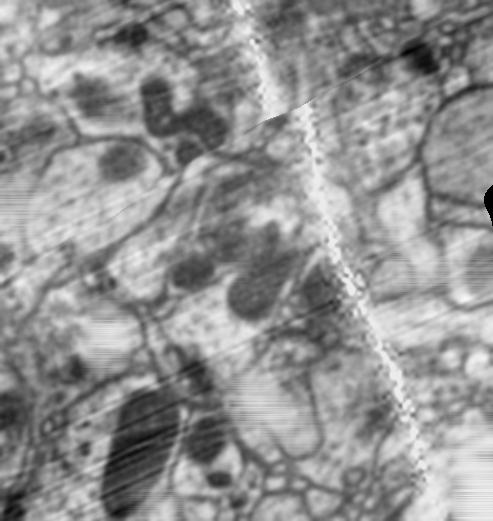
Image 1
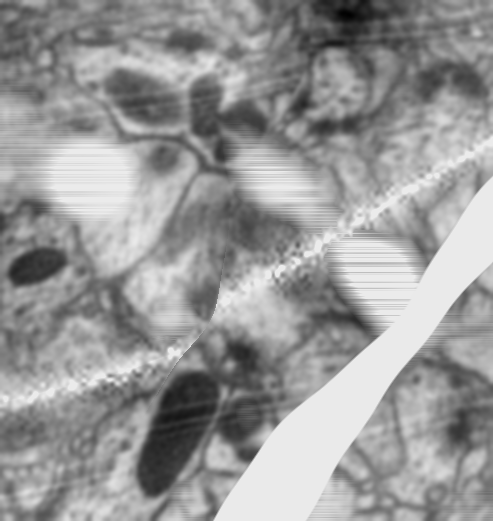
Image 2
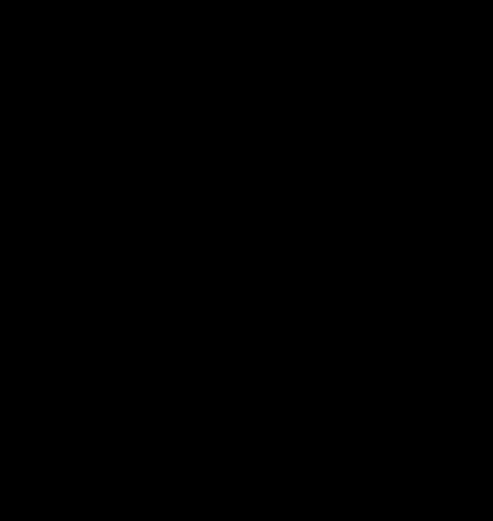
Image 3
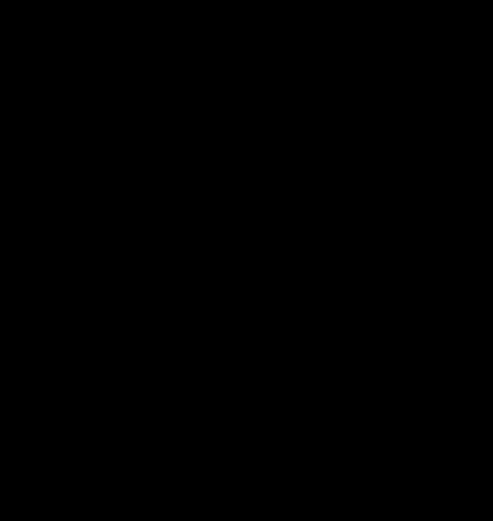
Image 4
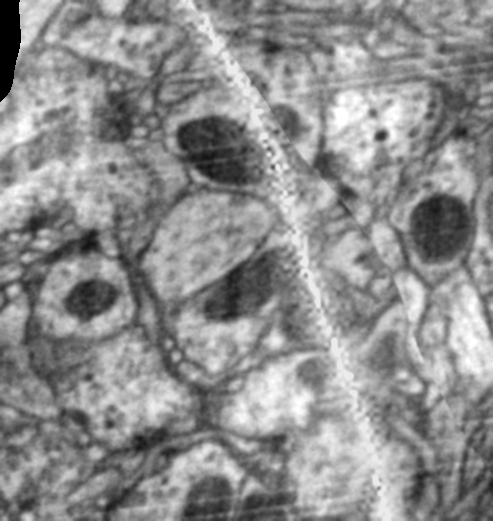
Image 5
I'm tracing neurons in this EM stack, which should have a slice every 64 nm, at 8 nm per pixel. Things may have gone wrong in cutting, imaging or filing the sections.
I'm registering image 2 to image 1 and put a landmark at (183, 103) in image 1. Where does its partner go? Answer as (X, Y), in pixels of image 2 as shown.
(228, 105)

